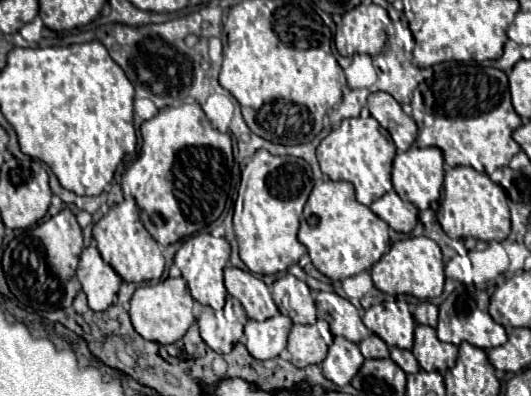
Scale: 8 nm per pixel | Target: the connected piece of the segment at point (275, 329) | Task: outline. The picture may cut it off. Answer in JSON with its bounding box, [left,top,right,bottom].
[245,315,291,359]

